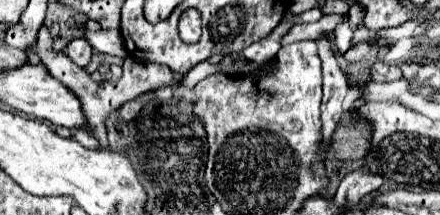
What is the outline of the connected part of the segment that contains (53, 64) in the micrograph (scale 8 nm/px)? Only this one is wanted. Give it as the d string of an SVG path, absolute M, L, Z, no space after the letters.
M41 25L39 33L37 33L37 43L29 51L39 57L39 61L47 67L47 71L55 79L59 79L63 85L73 89L73 93L77 93L77 97L81 97L81 105L85 109L89 129L101 141L101 149L107 149L107 131L105 131L103 121L113 109L121 107L125 101L131 101L131 99L135 99L135 97L139 97L147 91L157 91L161 87L177 87L179 85L179 79L175 79L175 75L171 73L171 69L167 65L157 65L157 63L147 63L147 61L133 61L133 57L125 59L123 77L119 81L95 81L87 71L83 71L79 65L75 65L63 51L53 49L53 37L51 37L51 33L45 25Z

